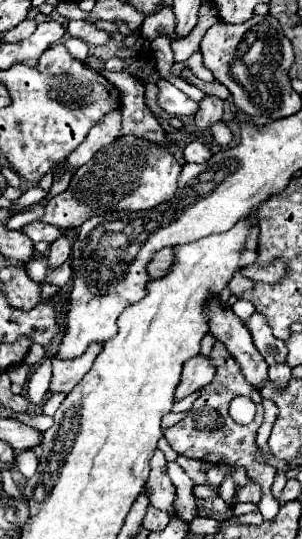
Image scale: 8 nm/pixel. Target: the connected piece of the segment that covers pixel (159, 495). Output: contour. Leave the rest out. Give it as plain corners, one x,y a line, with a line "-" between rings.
158,449
152,457
152,463
150,463
150,479
148,479
148,495
150,495
150,501
156,509
164,509
166,513
170,513
172,517
178,517
176,513
176,489
168,477
168,465
166,465
166,459
164,459
164,453

